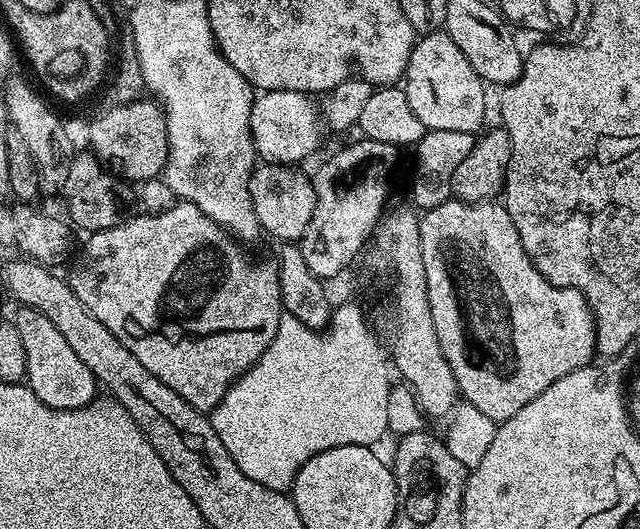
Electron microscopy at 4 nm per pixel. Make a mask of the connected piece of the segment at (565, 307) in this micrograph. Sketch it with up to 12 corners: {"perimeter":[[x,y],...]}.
{"perimeter":[[501,202],[421,216],[432,325],[496,424],[595,358]]}

